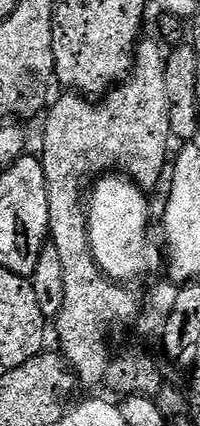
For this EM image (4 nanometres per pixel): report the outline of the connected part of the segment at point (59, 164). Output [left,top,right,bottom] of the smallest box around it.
[39,41,173,387]

